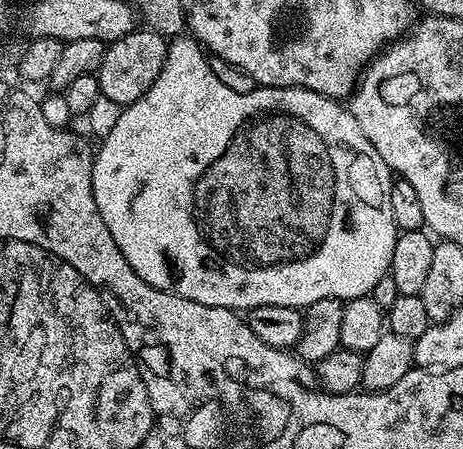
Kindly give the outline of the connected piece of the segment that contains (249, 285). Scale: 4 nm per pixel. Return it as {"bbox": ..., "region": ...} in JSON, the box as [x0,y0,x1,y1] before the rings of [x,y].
{"bbox":[92,36,398,312],"region":[[[191,36],[173,37],[168,43],[166,64],[162,64],[162,72],[158,72],[158,80],[154,80],[154,84],[150,84],[150,92],[146,92],[146,96],[134,100],[134,104],[123,107],[118,118],[118,124],[115,124],[110,134],[99,143],[100,150],[98,146],[92,160],[94,204],[98,204],[98,212],[102,216],[102,221],[106,224],[106,228],[110,228],[110,236],[114,236],[114,244],[118,244],[122,256],[126,256],[126,264],[130,264],[130,268],[134,268],[134,272],[138,272],[138,276],[142,276],[142,280],[146,280],[146,284],[164,290],[167,294],[177,294],[186,300],[194,300],[198,304],[217,306],[218,308],[226,308],[237,312],[247,312],[258,308],[262,304],[282,304],[283,306],[307,308],[310,304],[327,298],[351,300],[371,295],[372,289],[378,280],[381,280],[391,271],[394,244],[398,233],[394,224],[394,216],[390,212],[390,188],[394,181],[394,175],[386,164],[386,160],[382,160],[382,156],[378,156],[378,148],[374,148],[374,144],[370,144],[370,140],[366,140],[362,128],[358,128],[358,120],[354,120],[351,109],[347,105],[341,104],[337,99],[327,98],[318,92],[298,88],[297,86],[262,86],[251,88],[252,90],[248,90],[243,94],[240,90],[231,90],[223,82],[224,80],[221,75],[213,72],[209,55],[195,38]]]}

